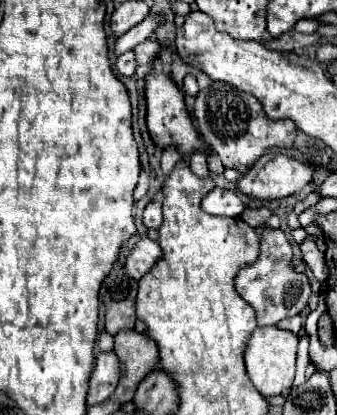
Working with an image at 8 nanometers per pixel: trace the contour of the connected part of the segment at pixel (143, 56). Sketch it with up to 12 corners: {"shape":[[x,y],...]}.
{"shape":[[158,40],[138,44],[138,64],[152,64],[164,46]]}

